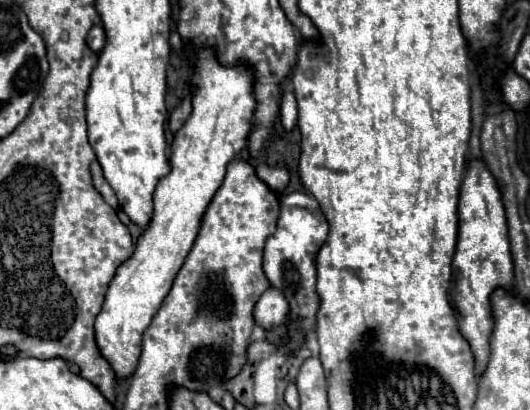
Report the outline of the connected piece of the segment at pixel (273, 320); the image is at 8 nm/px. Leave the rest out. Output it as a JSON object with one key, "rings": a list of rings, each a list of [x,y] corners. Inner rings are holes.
{"rings":[[[267,288],[257,306],[255,306],[255,322],[259,326],[263,326],[265,330],[271,330],[273,326],[279,326],[289,314],[289,306],[287,306],[287,298],[283,294],[283,290],[279,288]]]}

